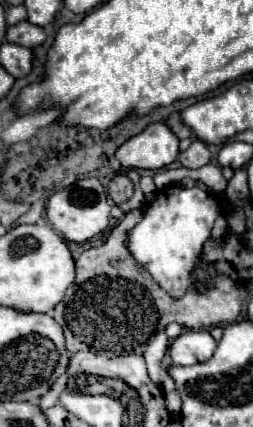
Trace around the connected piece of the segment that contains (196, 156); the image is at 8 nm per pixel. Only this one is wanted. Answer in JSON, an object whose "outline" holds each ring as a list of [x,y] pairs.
{"outline":[[[194,139],[192,145],[190,145],[184,153],[178,155],[178,161],[180,161],[184,167],[188,167],[188,169],[204,167],[204,165],[210,163],[210,159],[212,159],[212,153],[210,153],[208,145],[202,143],[200,139]]]}

